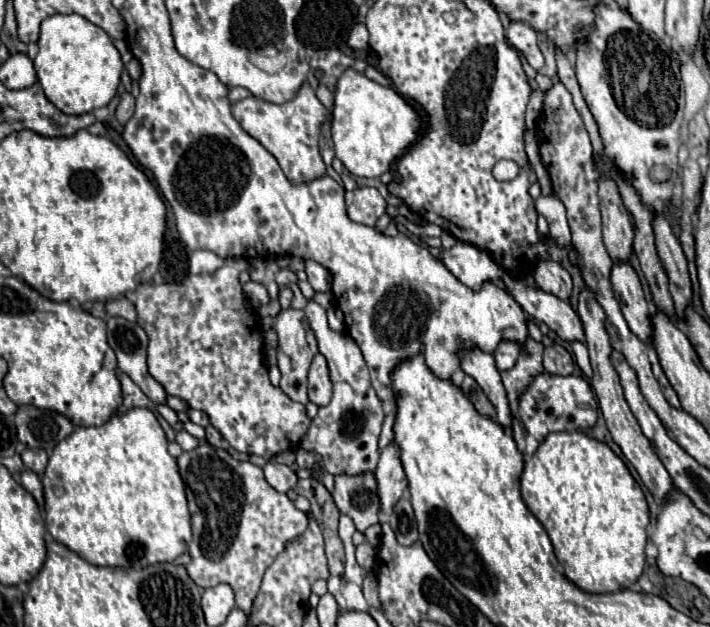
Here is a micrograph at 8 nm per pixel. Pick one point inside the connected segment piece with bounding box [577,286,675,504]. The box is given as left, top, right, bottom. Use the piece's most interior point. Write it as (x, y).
(625, 430)

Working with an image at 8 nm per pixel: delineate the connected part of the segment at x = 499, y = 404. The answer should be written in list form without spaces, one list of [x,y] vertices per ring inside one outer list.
[[[475,346],[461,348],[457,354],[461,360],[463,372],[477,380],[477,384],[483,388],[487,398],[497,408],[497,422],[503,424],[505,428],[509,428],[511,426],[511,410],[507,404],[507,394],[505,394],[505,388],[501,384],[499,370],[495,368],[493,354],[487,354]]]

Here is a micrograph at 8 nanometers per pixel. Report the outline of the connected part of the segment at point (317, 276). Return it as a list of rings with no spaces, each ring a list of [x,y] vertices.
[[[305,260],[305,272],[307,272],[309,284],[313,286],[313,290],[317,292],[331,290],[331,274],[321,264],[317,264],[315,260]]]

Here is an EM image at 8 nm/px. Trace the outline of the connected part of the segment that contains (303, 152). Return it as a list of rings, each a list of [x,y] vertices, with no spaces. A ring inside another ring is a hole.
[[[303,84],[299,94],[285,104],[269,104],[255,96],[239,100],[231,104],[233,118],[241,124],[241,128],[259,140],[279,162],[281,170],[289,176],[291,182],[307,182],[319,176],[325,176],[325,162],[319,154],[319,132],[325,120],[325,106],[315,96],[315,90],[309,84]]]

